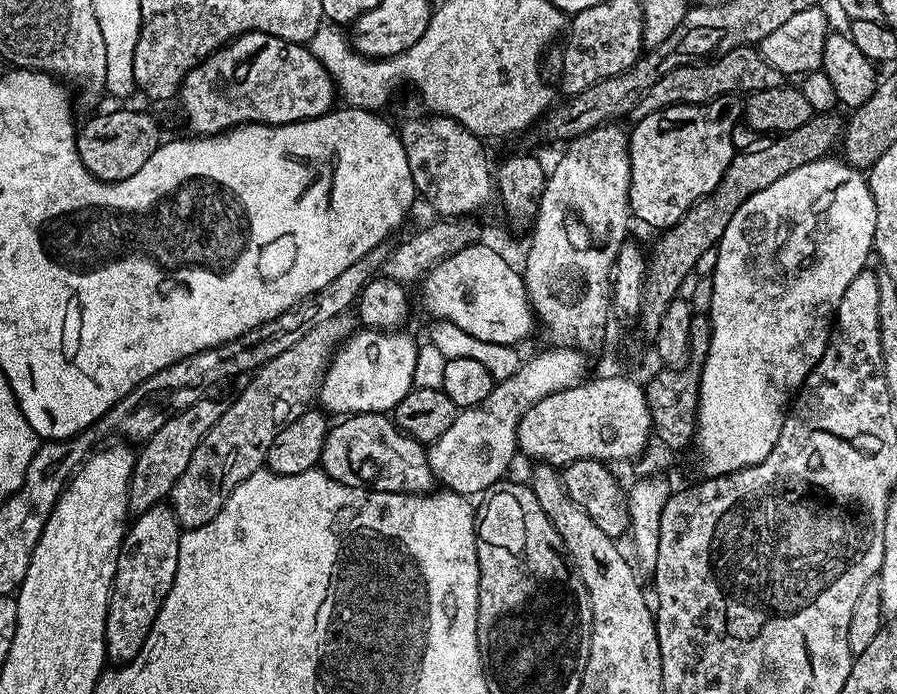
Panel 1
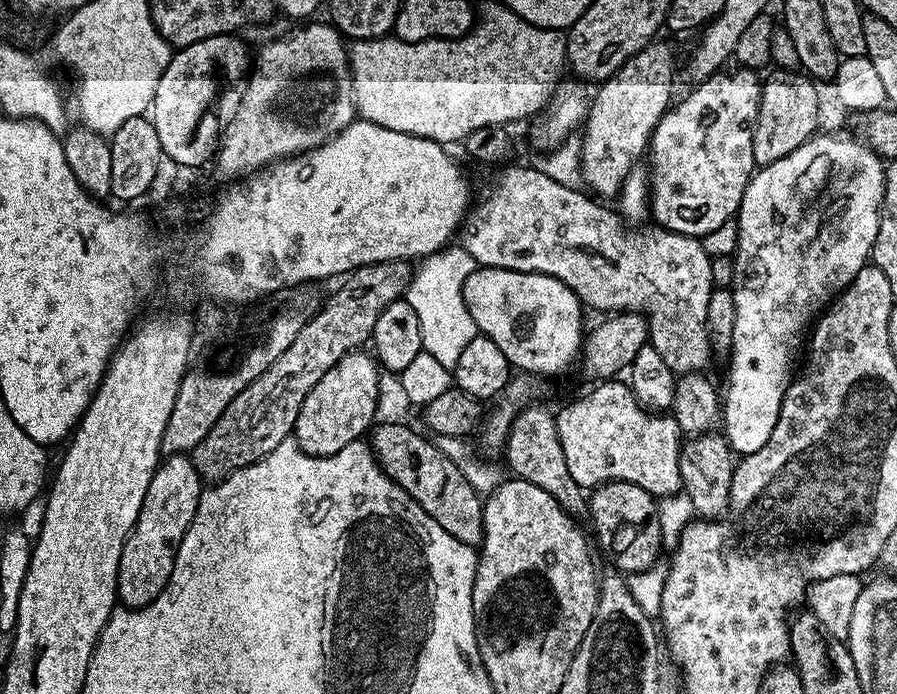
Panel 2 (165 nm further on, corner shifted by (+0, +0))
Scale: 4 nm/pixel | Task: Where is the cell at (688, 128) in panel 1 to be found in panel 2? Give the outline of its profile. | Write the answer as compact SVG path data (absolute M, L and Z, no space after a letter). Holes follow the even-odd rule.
M736 70L729 76L717 74L701 80L696 90L689 94L680 105L677 103L665 112L658 126L652 131L650 141L650 216L659 227L670 232L705 238L716 232L728 219L740 210L742 194L752 180L757 167L752 149L752 127L760 109L762 80L755 71Z

